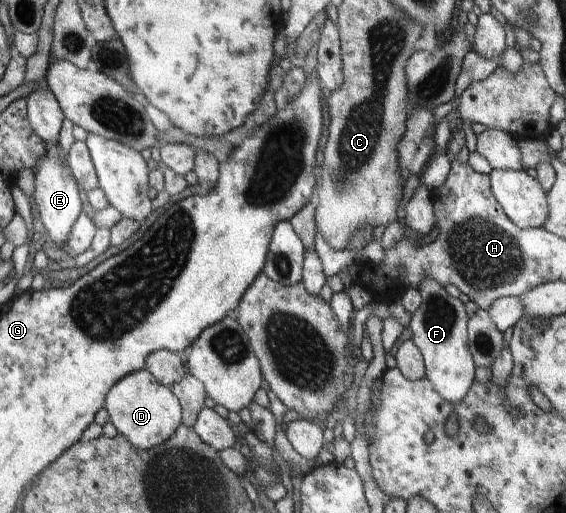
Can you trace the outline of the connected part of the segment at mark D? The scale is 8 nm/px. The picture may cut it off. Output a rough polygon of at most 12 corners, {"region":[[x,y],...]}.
{"region":[[144,369],[119,379],[103,408],[138,449],[182,424],[169,387]]}

